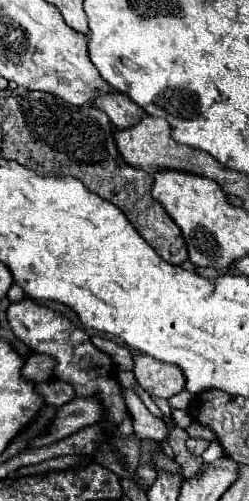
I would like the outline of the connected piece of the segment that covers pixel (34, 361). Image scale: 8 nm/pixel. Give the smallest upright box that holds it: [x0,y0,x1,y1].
[22,352,56,382]

